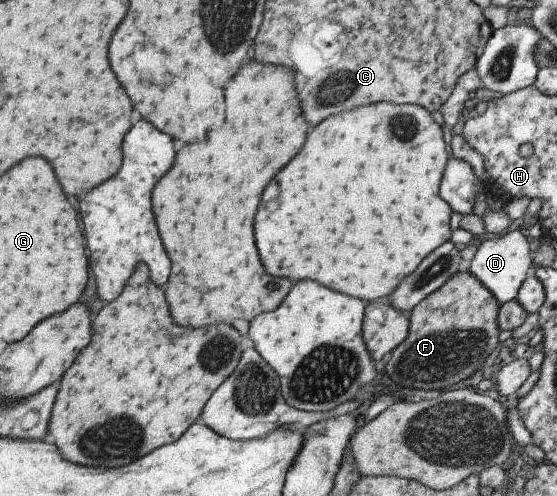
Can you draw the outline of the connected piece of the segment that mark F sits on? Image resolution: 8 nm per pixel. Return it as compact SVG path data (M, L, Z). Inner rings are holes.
M465 270L454 273L440 288L407 313L408 332L389 352L384 370L401 387L447 390L473 373L473 361L483 361L497 345L499 303L489 290Z

